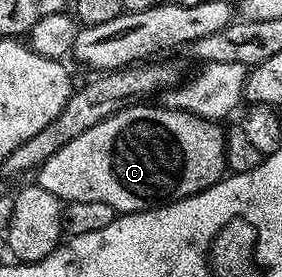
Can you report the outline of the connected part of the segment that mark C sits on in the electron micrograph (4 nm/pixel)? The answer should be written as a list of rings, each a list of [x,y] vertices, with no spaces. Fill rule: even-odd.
[[[128,105],[113,117],[93,125],[93,129],[85,129],[85,133],[81,133],[81,137],[73,137],[73,141],[69,141],[69,145],[61,145],[61,149],[57,149],[57,153],[53,153],[53,157],[49,157],[49,161],[45,161],[37,169],[37,176],[39,175],[39,179],[37,179],[38,186],[49,189],[51,193],[67,203],[105,201],[105,205],[109,205],[117,213],[130,213],[132,211],[149,211],[152,210],[153,205],[174,203],[176,199],[188,199],[191,195],[209,189],[214,183],[224,178],[227,171],[227,158],[225,157],[227,140],[224,128],[219,128],[222,126],[218,122],[202,119],[199,115],[194,115],[188,111],[177,111],[173,107],[164,107],[162,105],[156,105],[156,107],[143,106],[147,105]]]

